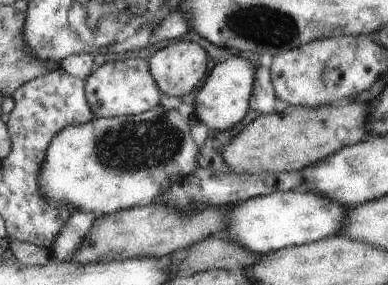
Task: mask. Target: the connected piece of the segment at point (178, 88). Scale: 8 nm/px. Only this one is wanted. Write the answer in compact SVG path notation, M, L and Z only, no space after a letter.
M180 41L158 50L150 58L150 69L162 92L185 96L195 90L209 70L209 56L201 44Z

